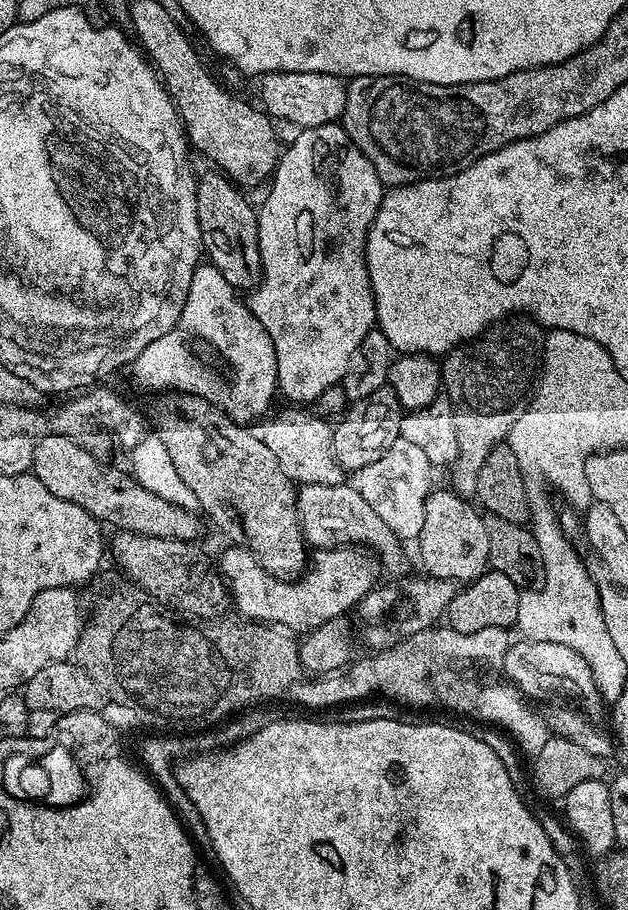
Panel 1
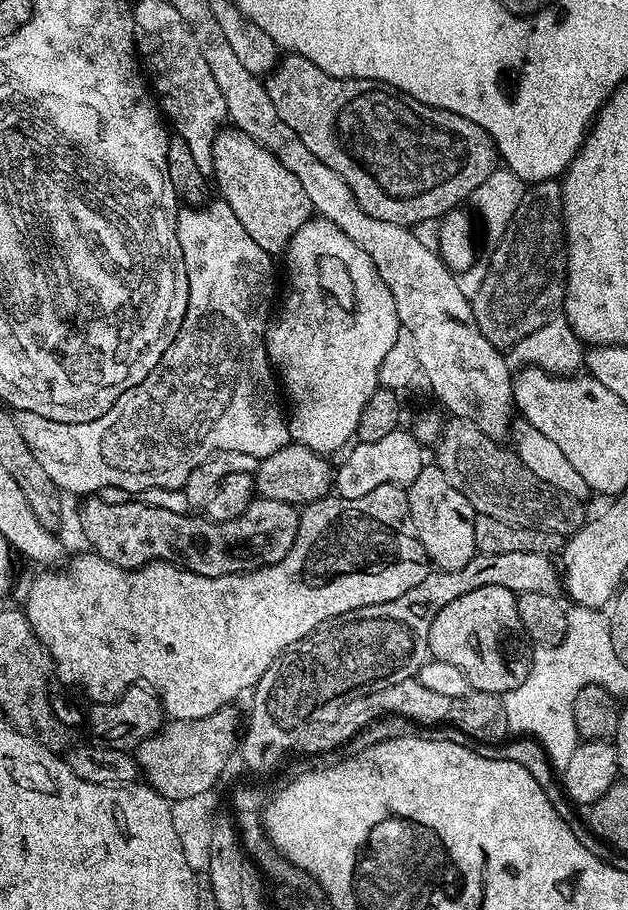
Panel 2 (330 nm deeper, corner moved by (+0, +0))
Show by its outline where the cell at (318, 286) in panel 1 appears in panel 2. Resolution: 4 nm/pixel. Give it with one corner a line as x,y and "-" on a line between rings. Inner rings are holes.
308,219
292,236
284,258
288,280
296,292
285,298
280,317
267,325
264,345
290,405
291,439
314,453
331,454
355,437
358,418
366,402
376,393
378,366
382,366
382,358
386,358
390,346
394,346
394,338
401,329
398,310
394,306
394,294
390,294
386,282
382,282
382,274
378,274
370,254
334,222

